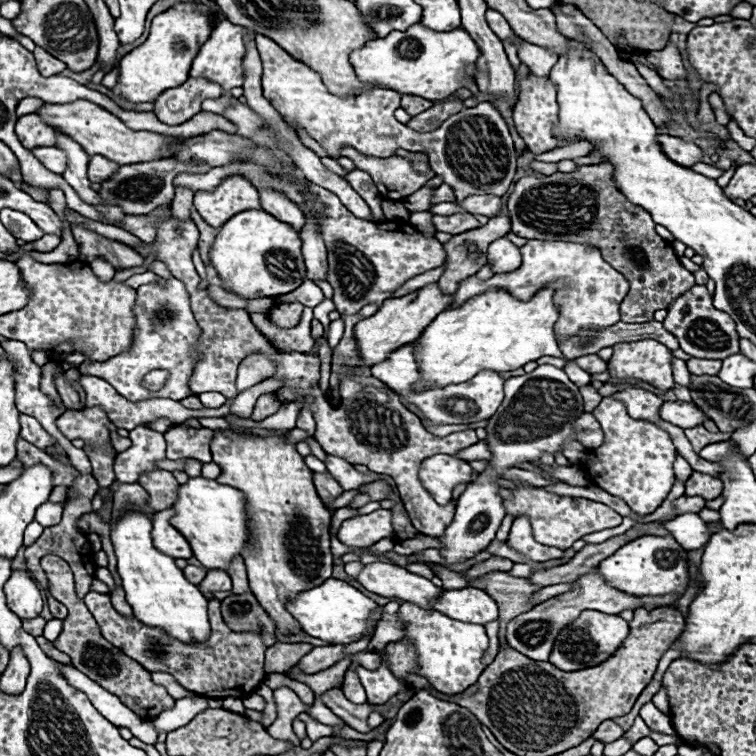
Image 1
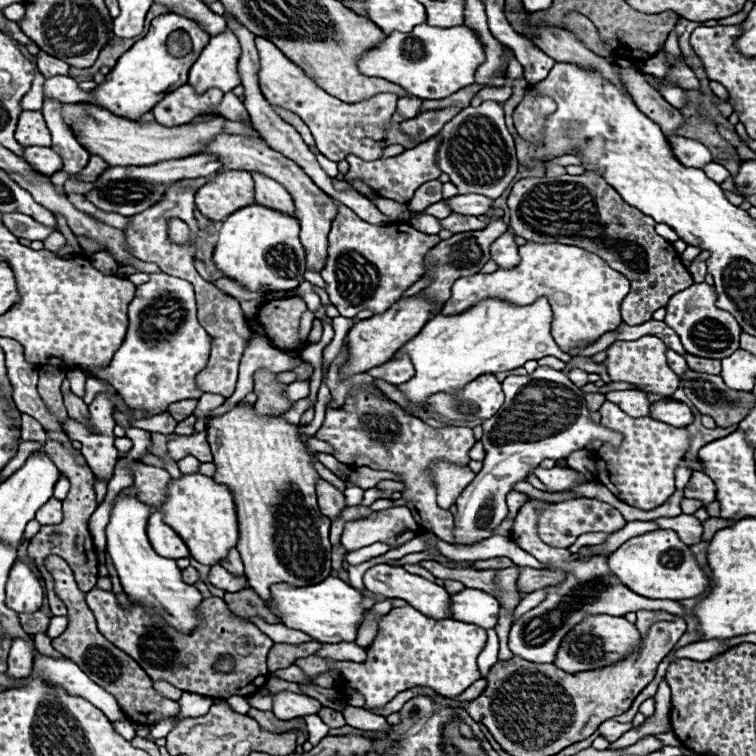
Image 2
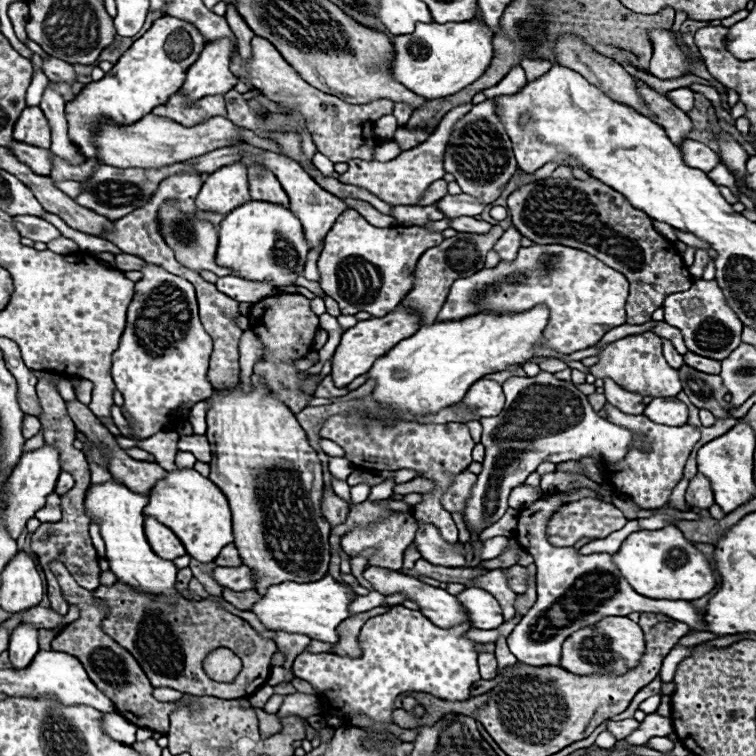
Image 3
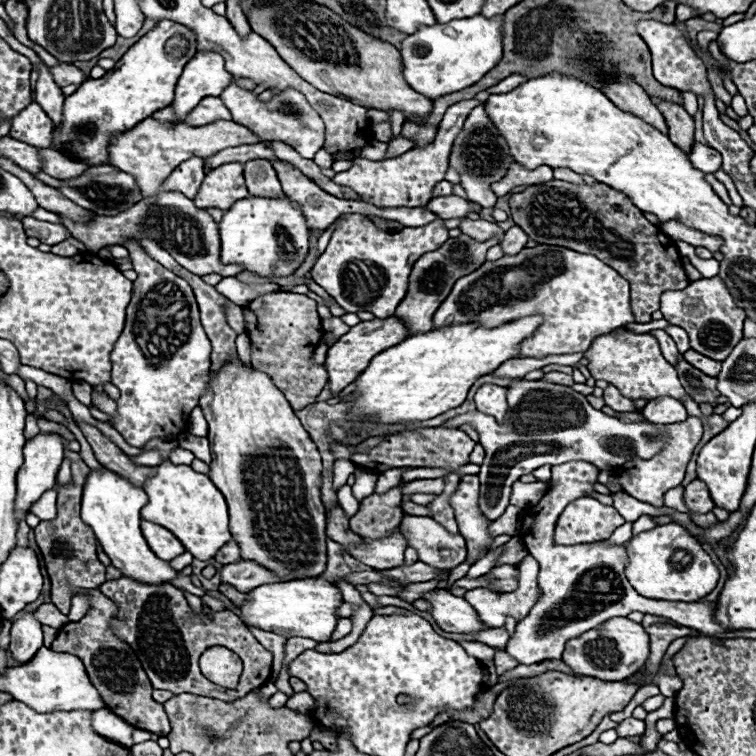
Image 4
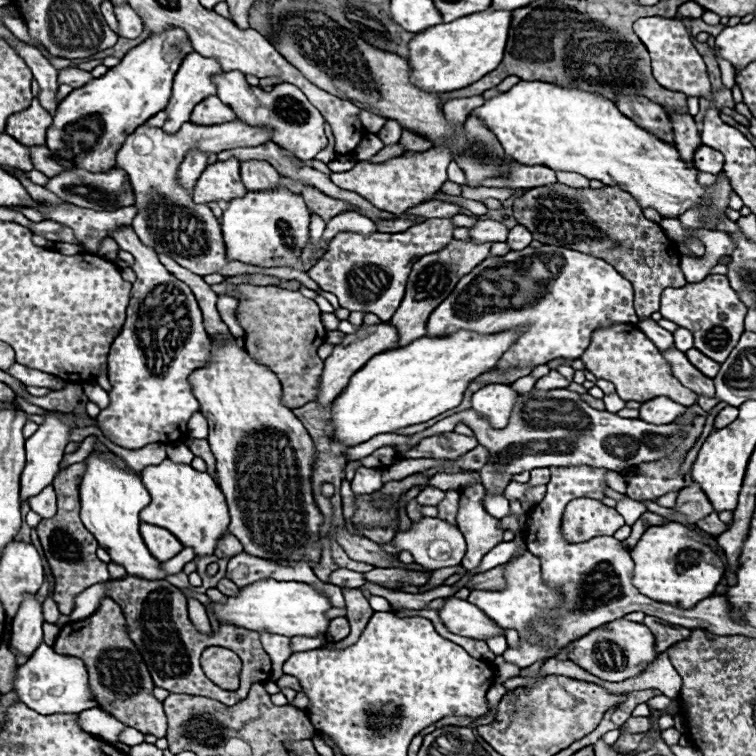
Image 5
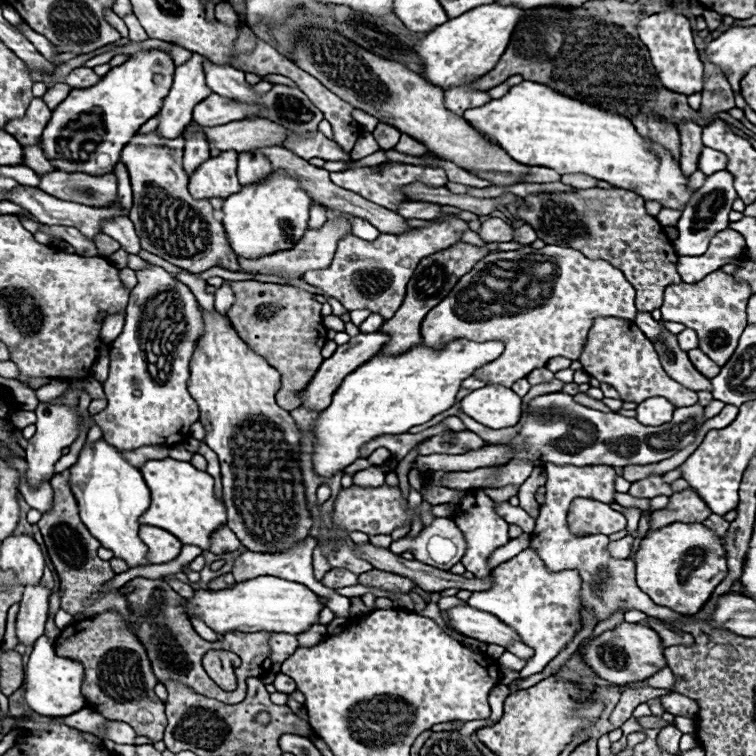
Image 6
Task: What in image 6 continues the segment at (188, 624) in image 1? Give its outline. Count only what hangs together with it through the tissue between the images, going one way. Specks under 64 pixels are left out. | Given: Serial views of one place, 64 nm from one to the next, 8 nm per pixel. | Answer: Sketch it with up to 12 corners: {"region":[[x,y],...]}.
{"region":[[104,438],[70,466],[80,518],[130,566],[148,564],[148,486]]}

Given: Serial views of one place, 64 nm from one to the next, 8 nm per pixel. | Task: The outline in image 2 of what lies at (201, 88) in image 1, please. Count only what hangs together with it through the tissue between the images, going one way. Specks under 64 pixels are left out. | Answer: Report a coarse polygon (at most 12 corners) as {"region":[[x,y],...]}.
{"region":[[184,84],[152,108],[158,122],[180,126],[216,114],[220,90],[192,92]]}

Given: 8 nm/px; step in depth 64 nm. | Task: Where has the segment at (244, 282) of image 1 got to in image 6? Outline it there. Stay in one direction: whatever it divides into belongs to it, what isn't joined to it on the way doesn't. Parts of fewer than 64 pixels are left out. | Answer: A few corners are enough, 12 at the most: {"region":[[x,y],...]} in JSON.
{"region":[[284,170],[222,206],[244,258],[288,250],[308,226],[308,192]]}

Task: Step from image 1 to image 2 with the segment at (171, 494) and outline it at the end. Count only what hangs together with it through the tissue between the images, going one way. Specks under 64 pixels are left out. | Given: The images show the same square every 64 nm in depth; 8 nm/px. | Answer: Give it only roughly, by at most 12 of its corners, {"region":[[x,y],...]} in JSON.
{"region":[[134,462],[132,488],[142,502],[164,500],[170,474]]}

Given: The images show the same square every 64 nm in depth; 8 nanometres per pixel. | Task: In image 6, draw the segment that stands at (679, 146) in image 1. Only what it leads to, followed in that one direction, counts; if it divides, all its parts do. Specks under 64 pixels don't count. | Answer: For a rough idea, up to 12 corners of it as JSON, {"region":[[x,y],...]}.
{"region":[[704,148],[698,168],[704,174],[726,170],[728,156]]}

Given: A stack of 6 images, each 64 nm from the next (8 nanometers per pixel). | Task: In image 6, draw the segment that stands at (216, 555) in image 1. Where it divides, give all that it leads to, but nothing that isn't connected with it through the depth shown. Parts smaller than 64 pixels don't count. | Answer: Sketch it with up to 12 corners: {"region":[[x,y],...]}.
{"region":[[190,462],[140,468],[150,506],[140,524],[208,550],[226,524],[214,480]]}

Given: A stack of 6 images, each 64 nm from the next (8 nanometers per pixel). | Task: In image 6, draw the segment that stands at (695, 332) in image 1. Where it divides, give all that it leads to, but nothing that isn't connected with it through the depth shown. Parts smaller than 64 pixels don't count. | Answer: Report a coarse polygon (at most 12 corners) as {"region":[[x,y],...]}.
{"region":[[722,270],[664,290],[662,320],[698,332],[720,368],[746,322],[748,282]]}

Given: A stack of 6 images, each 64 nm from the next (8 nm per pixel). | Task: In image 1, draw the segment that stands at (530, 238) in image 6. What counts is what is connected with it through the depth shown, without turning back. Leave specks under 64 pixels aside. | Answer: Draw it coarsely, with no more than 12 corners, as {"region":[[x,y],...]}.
{"region":[[506,236],[490,244],[488,264],[494,274],[520,266],[518,246]]}

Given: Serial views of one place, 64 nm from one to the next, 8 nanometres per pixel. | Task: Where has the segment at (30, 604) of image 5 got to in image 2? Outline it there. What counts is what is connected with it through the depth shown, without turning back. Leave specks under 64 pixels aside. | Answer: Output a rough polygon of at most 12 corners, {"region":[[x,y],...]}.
{"region":[[16,638],[8,654],[8,676],[28,676],[34,642]]}

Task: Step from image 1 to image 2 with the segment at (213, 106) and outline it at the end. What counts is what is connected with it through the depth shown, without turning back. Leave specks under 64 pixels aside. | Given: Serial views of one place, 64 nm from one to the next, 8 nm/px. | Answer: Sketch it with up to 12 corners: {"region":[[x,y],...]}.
{"region":[[234,92],[224,94],[218,114],[232,122],[246,122],[242,100]]}

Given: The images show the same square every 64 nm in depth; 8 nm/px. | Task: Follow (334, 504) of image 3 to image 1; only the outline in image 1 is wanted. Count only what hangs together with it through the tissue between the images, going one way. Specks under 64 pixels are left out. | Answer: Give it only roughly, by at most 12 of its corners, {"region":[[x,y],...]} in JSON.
{"region":[[314,474],[318,496],[330,512],[330,502],[342,496],[340,488],[332,476]]}

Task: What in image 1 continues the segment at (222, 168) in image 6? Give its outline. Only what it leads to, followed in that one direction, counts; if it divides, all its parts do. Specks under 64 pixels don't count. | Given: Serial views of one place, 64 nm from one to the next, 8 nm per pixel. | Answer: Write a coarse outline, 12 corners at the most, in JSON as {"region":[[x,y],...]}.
{"region":[[240,174],[212,192],[194,194],[194,208],[216,228],[232,214],[260,206],[258,190]]}

